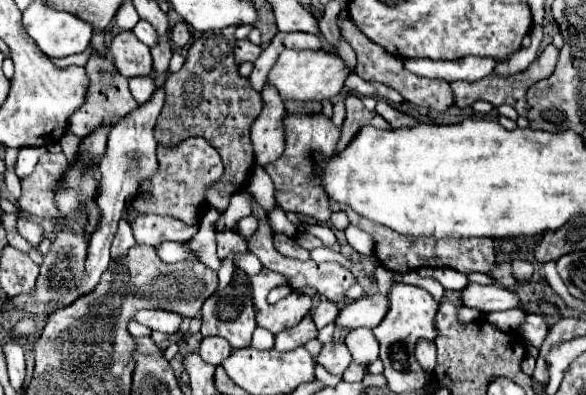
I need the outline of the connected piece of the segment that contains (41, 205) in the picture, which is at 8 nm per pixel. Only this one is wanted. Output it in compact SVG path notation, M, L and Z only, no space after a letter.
M46 152L38 160L34 172L20 180L22 196L20 196L18 204L22 211L41 218L58 216L58 210L52 200L52 188L56 186L58 178L66 170L66 166L68 166L68 162L62 152L60 154Z

